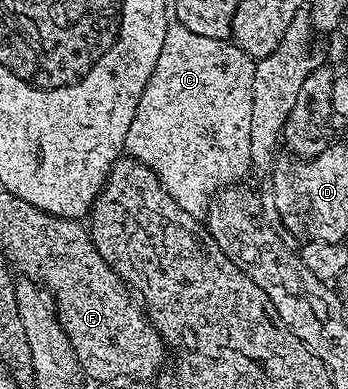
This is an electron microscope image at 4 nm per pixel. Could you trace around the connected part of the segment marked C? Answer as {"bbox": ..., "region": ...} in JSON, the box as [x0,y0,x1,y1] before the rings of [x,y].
{"bbox":[124,22,256,217],"region":[[[179,22],[169,23],[162,54],[158,54],[158,66],[154,66],[154,74],[150,74],[150,82],[142,92],[124,146],[127,155],[142,161],[158,174],[166,194],[170,194],[186,214],[207,217],[213,196],[221,188],[243,181],[240,179],[252,168],[250,118],[255,69],[256,60],[247,56],[235,42],[206,38]]]}

